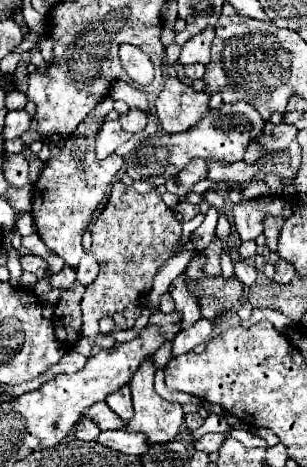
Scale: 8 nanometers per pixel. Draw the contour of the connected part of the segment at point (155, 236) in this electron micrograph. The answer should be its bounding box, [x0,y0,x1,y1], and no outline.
[81,182,183,340]

